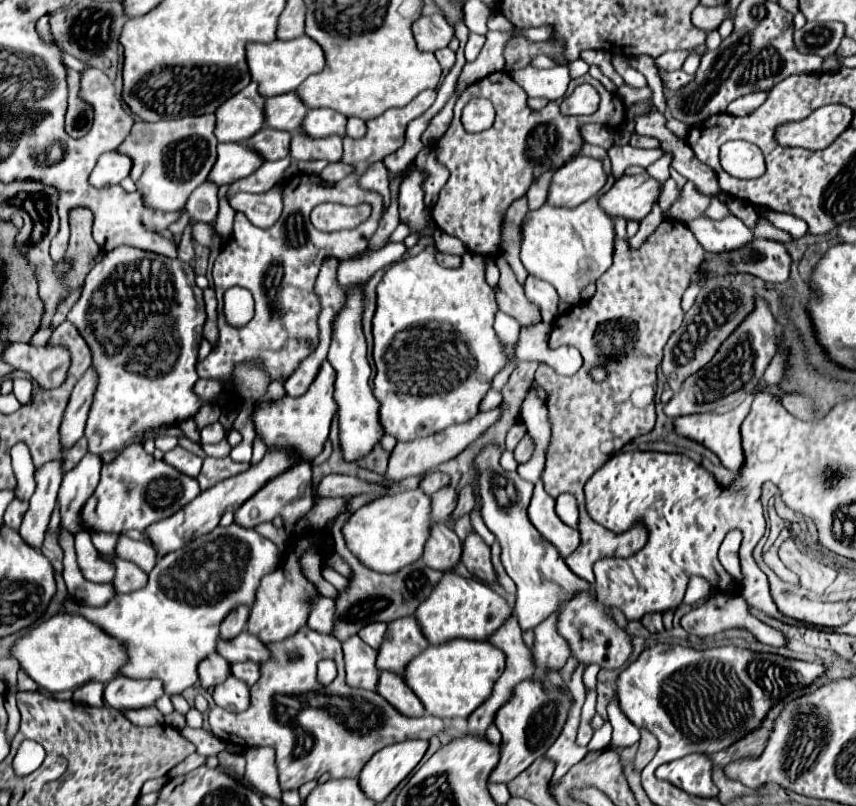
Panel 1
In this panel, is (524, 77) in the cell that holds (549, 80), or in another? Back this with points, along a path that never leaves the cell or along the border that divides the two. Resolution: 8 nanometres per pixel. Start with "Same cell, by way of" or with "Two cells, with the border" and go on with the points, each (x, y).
Same cell, by way of (538, 77)

